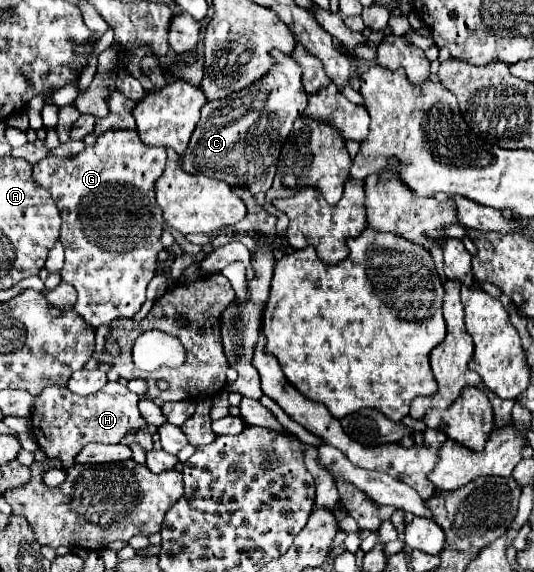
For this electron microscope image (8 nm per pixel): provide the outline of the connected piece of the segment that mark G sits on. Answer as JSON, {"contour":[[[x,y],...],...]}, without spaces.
{"contour":[[[108,131],[104,135],[98,137],[96,145],[92,147],[86,147],[82,153],[78,153],[76,157],[56,157],[56,155],[48,155],[44,157],[42,161],[38,161],[34,165],[34,179],[38,181],[40,187],[48,189],[52,199],[56,201],[58,209],[60,209],[60,217],[62,217],[62,231],[60,231],[60,243],[64,245],[64,253],[66,253],[66,263],[64,263],[64,269],[62,269],[62,279],[68,281],[76,291],[78,291],[78,301],[74,305],[74,311],[84,317],[92,327],[100,327],[100,325],[108,325],[110,321],[118,319],[118,317],[134,317],[142,303],[146,301],[146,287],[148,283],[152,281],[152,277],[156,275],[156,259],[158,259],[158,253],[164,249],[164,245],[160,243],[160,235],[162,235],[162,229],[164,229],[164,219],[162,219],[162,209],[160,205],[156,205],[156,197],[154,197],[154,183],[156,179],[162,175],[166,167],[166,149],[164,147],[150,147],[150,145],[144,145],[138,137],[136,131]]]}

